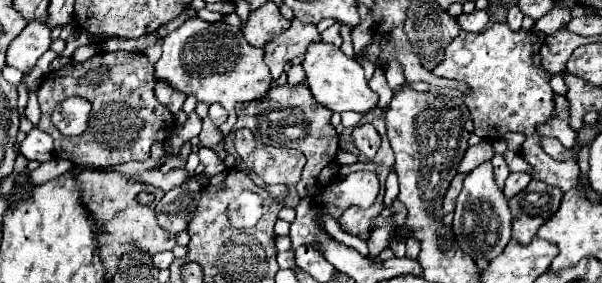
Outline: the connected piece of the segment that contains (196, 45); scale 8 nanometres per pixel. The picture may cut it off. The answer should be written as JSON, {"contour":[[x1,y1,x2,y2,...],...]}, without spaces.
{"contour":[[200,18,186,20,178,30,164,38,162,56,154,66,154,78,166,82,174,90,196,96,204,104,220,104,228,110,228,119,219,129,223,140,234,129,236,102,262,98,270,90,270,70,264,64,264,52,250,46,240,28,226,22,204,22]]}

